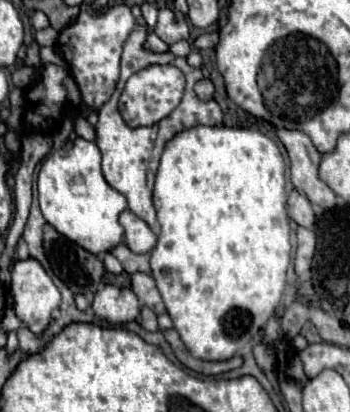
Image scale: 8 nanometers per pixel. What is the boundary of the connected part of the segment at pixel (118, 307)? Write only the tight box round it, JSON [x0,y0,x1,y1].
[93,285,141,325]

